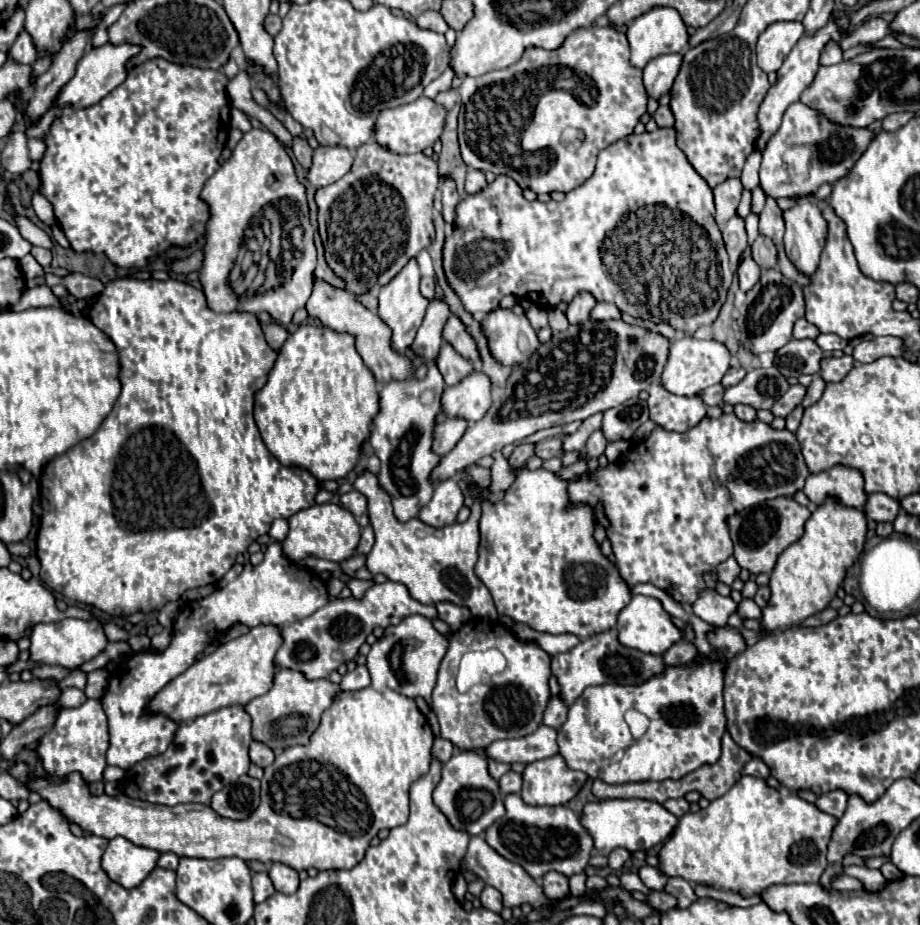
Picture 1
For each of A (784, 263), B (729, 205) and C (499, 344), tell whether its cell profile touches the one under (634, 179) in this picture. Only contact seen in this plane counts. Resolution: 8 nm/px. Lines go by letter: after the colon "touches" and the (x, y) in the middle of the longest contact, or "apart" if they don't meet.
A: apart
B: touches (714, 209)
C: touches (490, 310)

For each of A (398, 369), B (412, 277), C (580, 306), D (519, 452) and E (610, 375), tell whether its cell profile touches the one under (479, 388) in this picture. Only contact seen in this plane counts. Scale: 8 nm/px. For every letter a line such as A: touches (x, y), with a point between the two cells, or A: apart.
A: apart
B: apart
C: apart
D: apart
E: touches (484, 414)

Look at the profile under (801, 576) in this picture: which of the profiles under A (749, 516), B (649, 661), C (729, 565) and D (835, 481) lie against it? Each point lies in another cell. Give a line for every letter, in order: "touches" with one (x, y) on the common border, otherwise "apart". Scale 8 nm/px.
A: touches (793, 542)
B: apart
C: apart
D: touches (838, 503)

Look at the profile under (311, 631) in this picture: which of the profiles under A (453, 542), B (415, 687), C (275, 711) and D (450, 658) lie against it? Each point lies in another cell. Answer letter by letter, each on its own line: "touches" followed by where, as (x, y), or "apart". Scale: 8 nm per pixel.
A: touches (410, 594)
B: touches (407, 615)
C: touches (301, 675)
D: apart

